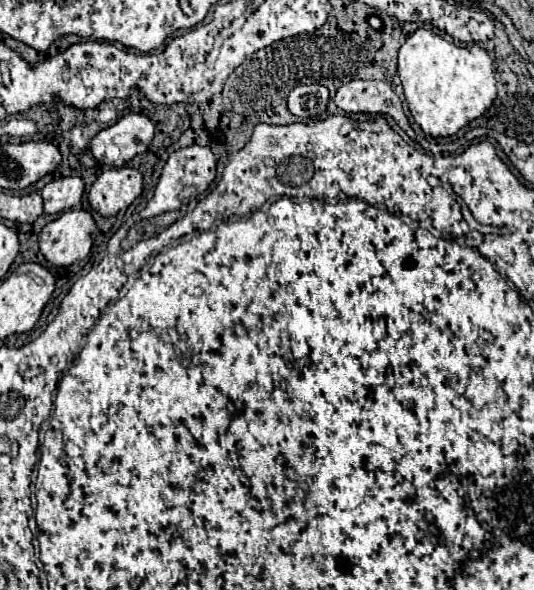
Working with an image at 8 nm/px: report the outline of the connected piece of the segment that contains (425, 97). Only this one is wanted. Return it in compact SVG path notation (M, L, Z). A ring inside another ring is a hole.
M418 28L398 52L398 76L412 118L426 136L444 138L480 118L496 98L492 58L480 46L456 46L442 36Z

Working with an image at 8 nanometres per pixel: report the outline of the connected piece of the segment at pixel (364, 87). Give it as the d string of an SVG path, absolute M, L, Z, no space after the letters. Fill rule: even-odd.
M354 80L344 84L334 98L336 106L342 108L346 114L350 112L364 112L364 114L386 114L396 120L396 124L417 141L423 149L430 150L431 144L426 139L418 139L412 130L400 98L394 94L390 84L382 80Z

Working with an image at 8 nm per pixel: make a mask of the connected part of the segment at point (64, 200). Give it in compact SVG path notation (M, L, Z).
M78 176L56 178L50 184L46 184L40 194L44 198L44 212L60 214L80 204L80 198L84 194L84 182Z

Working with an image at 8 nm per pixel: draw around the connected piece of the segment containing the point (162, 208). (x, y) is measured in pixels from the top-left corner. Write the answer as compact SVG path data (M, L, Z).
M194 144L190 148L180 148L180 150L172 152L162 168L154 196L146 204L146 208L140 212L140 216L152 218L152 216L162 214L162 212L178 210L185 200L194 199L198 194L206 192L206 188L212 184L214 176L216 176L216 158L208 146L202 148L202 146Z

